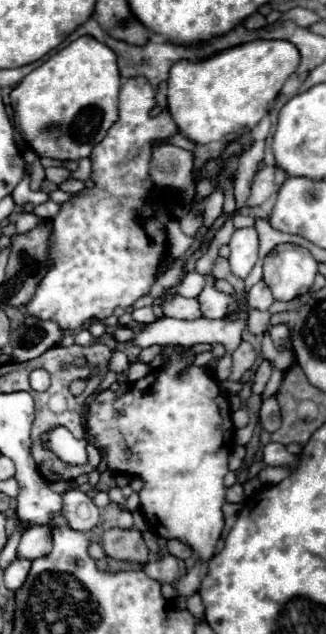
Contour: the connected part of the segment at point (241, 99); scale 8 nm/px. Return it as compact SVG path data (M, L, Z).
M256 39L242 43L208 59L178 61L170 69L168 109L182 135L198 145L212 141L230 143L268 113L270 101L276 99L284 81L298 69L300 51L282 39Z

